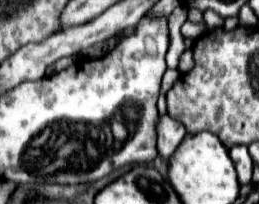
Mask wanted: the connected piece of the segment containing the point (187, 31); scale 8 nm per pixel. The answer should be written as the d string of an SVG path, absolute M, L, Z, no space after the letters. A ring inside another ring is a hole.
M186 20L181 27L181 34L183 37L190 37L192 39L196 39L207 30L207 25L204 21L200 22L199 24L194 24L189 20Z

